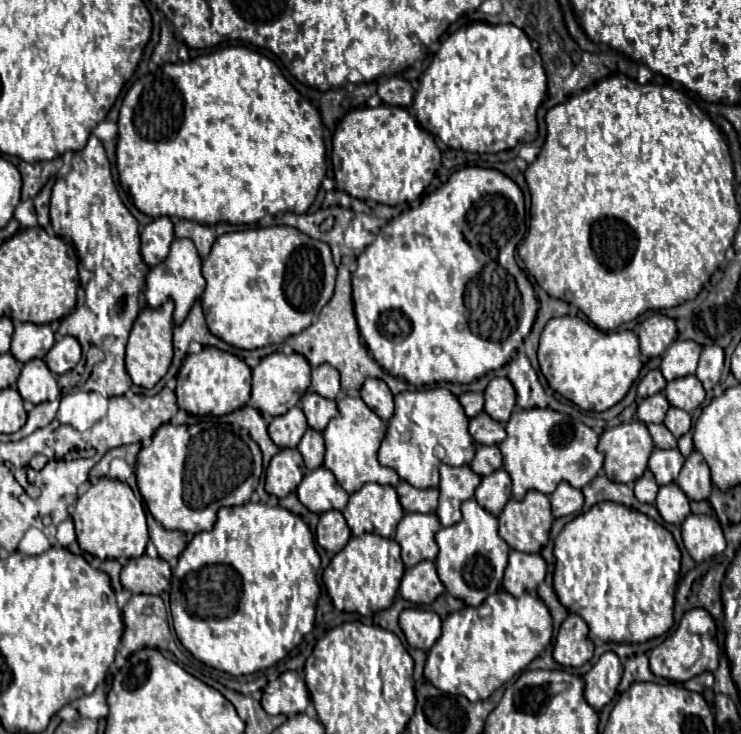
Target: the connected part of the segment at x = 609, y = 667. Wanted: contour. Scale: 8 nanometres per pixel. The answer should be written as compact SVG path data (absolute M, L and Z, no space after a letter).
M606 652L592 666L590 672L584 674L584 698L594 710L602 710L618 688L622 676L622 664L614 652Z

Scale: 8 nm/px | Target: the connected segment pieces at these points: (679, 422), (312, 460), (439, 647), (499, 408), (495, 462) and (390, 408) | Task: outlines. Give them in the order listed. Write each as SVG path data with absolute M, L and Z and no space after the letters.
M672 406L672 408L668 410L666 418L664 418L664 424L666 424L666 428L668 428L676 438L680 438L682 434L690 432L692 418L690 418L690 414L688 414L688 412L684 412L684 410L680 410L680 408L674 408L674 406Z
M308 428L298 444L298 450L308 466L308 470L314 470L318 466L322 466L324 462L324 438L318 430Z
M498 590L492 594L492 614L480 616L478 608L464 606L458 612L452 612L442 622L442 636L438 642L428 650L428 662L424 668L426 680L442 692L448 694L462 694L470 702L480 702L490 698L502 684L506 684L514 674L522 672L552 640L552 618L550 610L542 598L532 594L522 594L522 598L514 598L506 590Z
M492 378L484 390L484 412L488 412L498 422L508 422L514 406L516 406L516 392L508 378Z
M478 446L470 468L480 476L492 474L494 470L502 468L502 454L500 454L498 446Z
M366 378L366 382L360 388L360 398L382 420L388 420L392 416L392 412L394 412L394 402L392 402L394 396L388 390L386 382L382 382L380 378Z

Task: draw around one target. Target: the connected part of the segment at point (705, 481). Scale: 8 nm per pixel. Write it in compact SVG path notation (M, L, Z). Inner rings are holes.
M694 450L686 458L676 482L690 500L706 500L710 496L710 490L712 490L710 468L708 468L706 460L702 458L702 454L698 454Z

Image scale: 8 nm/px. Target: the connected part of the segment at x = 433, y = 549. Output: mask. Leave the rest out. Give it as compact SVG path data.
M404 514L400 520L394 540L402 548L402 560L406 568L422 560L434 560L438 554L438 544L434 542L434 534L442 528L436 514Z

